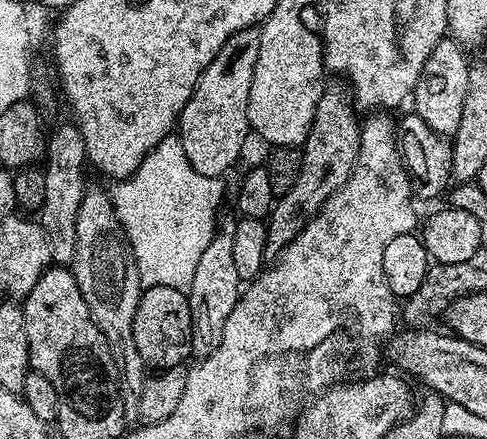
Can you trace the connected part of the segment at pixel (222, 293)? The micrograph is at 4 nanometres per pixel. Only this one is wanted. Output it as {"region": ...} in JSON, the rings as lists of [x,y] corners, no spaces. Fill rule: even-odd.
{"region":[[[233,217],[221,219],[220,225],[214,231],[214,238],[204,248],[200,260],[196,264],[196,273],[192,275],[192,284],[188,291],[190,300],[190,315],[192,316],[191,355],[201,360],[208,357],[222,342],[224,336],[224,320],[236,308],[240,293],[240,279],[236,272],[236,263],[232,257],[232,236],[234,235]]]}

